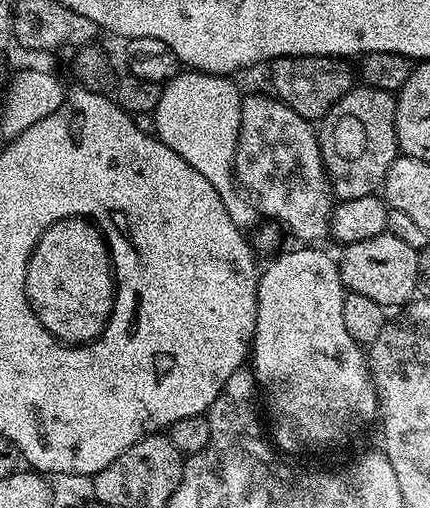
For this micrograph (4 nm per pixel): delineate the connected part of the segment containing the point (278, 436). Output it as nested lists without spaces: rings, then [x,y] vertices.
[[[297,246],[294,252],[285,252],[277,256],[269,265],[264,265],[257,281],[257,321],[255,322],[255,334],[251,345],[251,373],[256,385],[265,391],[265,402],[269,406],[269,416],[273,420],[273,436],[271,440],[282,453],[301,452],[306,448],[309,452],[317,452],[320,448],[337,448],[345,444],[360,428],[365,428],[369,423],[376,421],[379,416],[377,407],[377,392],[373,388],[373,377],[369,374],[366,353],[362,345],[347,332],[344,324],[343,308],[346,306],[347,290],[341,284],[341,269],[338,261],[333,260],[325,252],[320,252],[317,246]]]

